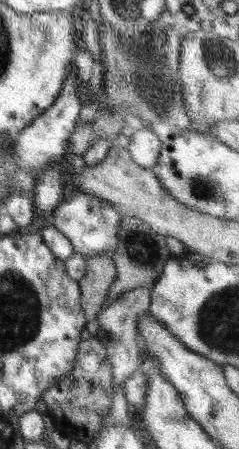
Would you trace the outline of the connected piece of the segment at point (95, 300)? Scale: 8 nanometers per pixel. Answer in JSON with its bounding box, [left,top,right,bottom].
[79,256,117,323]

